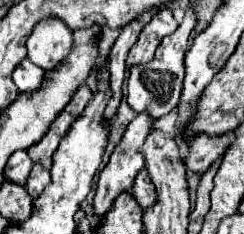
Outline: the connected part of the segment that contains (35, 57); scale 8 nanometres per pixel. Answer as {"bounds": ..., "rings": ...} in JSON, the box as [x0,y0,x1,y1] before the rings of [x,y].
{"bounds":[26,18,72,72],"rings":[[[48,18],[32,30],[26,42],[28,60],[48,72],[58,62],[62,62],[62,58],[66,58],[72,42],[72,30],[64,22]]]}

